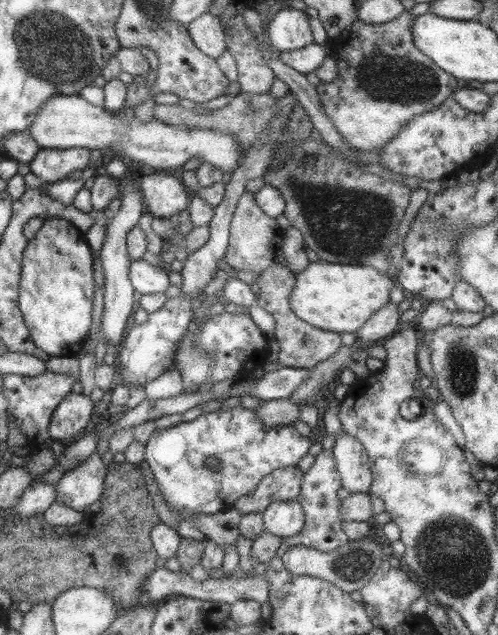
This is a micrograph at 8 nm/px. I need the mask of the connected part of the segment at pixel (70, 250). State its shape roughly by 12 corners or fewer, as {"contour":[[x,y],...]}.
{"contour":[[49,217],[22,253],[16,303],[34,345],[77,357],[94,257]]}

